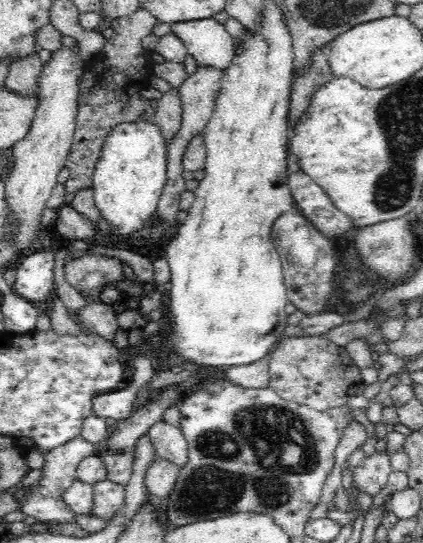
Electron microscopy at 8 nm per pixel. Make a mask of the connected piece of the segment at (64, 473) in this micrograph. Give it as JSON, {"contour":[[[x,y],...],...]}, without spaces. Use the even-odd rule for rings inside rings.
{"contour":[[[78,435],[43,455],[42,478],[36,482],[35,486],[24,493],[22,499],[18,499],[18,503],[22,506],[18,511],[24,513],[29,521],[60,524],[75,523],[76,514],[66,506],[63,495],[66,488],[77,480],[78,464],[88,456],[95,455],[94,449],[92,442]]]}

